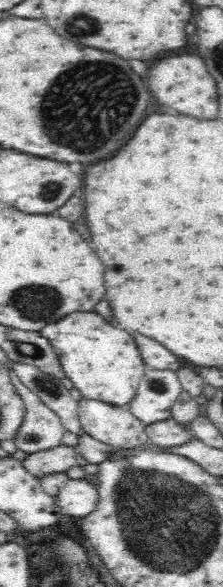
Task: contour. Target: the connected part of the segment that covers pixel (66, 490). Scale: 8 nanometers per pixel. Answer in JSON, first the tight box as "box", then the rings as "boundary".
{"box":[55,479,97,517],"boundary":[[[70,479],[55,495],[56,505],[62,515],[86,517],[97,506],[97,491],[90,482]]]}

